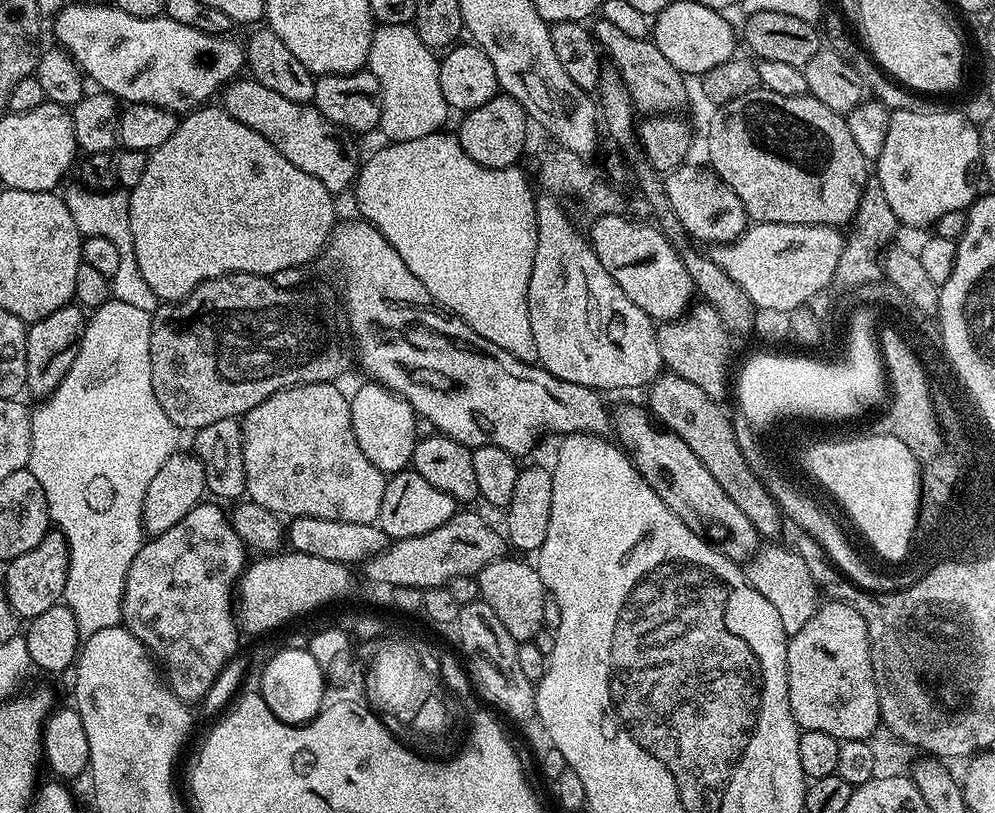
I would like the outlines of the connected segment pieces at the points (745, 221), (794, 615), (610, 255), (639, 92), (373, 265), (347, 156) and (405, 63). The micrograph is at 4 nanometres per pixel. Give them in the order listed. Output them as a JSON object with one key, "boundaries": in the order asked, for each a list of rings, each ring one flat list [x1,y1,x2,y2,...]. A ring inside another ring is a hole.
{"boundaries":[[[685,162,667,173,663,177,666,198,670,198,678,222,691,239,693,236,696,240,705,240,708,246,728,244,744,233,750,221,738,194,734,194,734,190,730,190,715,172,704,168,695,168,692,162]],[[761,547,756,555,746,564,746,575,748,580,774,606,779,620,782,622,782,630,791,638,810,622,810,618,816,613,818,607,818,589,814,577,810,574,806,562,791,547,767,548]],[[597,215,594,219,596,221,592,224,590,239,592,249,598,254,598,262,602,262,602,266,606,266,614,282,622,286,626,298,630,298,630,302,634,302,634,306,641,308,654,322,677,320,679,316,683,316,688,311,694,300,692,279,690,274,686,274,686,266,680,261,677,245,673,244,659,227,647,228,644,224,635,224,634,221,627,220,624,216,616,215]],[[597,19,590,31,601,53,610,59,611,67,615,68,620,80,628,89,633,105,640,114,676,114,688,100,688,88,684,73,679,72,662,55,662,50,652,43,651,39,630,38,623,30,617,30,610,22]],[[363,218,355,219,345,224,344,221,337,223,332,229,322,261,325,270,336,276,348,272,348,281,344,284,344,308,348,311,346,324,356,335,360,364,375,383,385,384,410,402,417,417,430,421,439,435,454,438,471,449,493,444,517,458,523,458,543,432,588,432,591,436,604,436,612,428,610,408,604,405,600,397,603,395,597,389,554,378,554,374,540,367,539,363,522,362,515,351,494,346,494,342,474,334,466,322,437,305,426,286,410,274,410,266,402,262,398,250,390,246,373,224]],[[251,78,233,80,223,89,223,96,222,107,225,112,238,118,238,122,258,130,262,138,269,140,279,150,286,162,294,162,298,170,306,170,306,174,318,178,326,190,340,194,355,185,362,156,356,153,352,145,353,137,326,119,311,103,290,102,290,98,282,98,282,94,266,90,266,86]],[[412,24,377,25,368,55,367,69,379,82,383,112,378,125,387,141,409,141,439,131,450,109,442,96,440,63,437,55,422,42]]]}

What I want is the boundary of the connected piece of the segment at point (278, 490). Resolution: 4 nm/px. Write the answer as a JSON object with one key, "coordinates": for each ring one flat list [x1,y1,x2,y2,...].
{"coordinates":[[299,384,275,392,242,417,242,458,246,466,247,499,281,518,309,516,334,522,374,524,380,519,386,473,378,470,358,446,350,418,350,400,331,384]]}

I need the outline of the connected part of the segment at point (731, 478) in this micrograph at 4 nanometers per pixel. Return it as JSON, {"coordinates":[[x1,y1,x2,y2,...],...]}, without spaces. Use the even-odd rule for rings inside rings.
{"coordinates":[[661,374,647,392,646,407,649,413,663,427,669,428,678,438,682,438,686,446,690,446,698,462,702,462,702,466,710,470,714,482,718,482,718,486,726,490,726,498,730,498,730,502,734,502,734,506,738,506,738,510,742,510,742,514,750,518,761,537,778,535,780,520,782,521,780,505,776,504,766,486,746,464,746,458,740,449,741,441,736,440,736,432,732,429,727,414,720,409,721,405,706,398,704,391,698,390,698,386,691,382,686,382,686,378,678,378,671,374]]}

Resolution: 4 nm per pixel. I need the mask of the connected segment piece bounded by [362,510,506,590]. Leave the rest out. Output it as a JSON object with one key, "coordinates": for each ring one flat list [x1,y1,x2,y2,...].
{"coordinates":[[458,510,446,526,438,526,438,530,430,530,430,534,418,534,418,538,402,538,389,543,384,551,378,553,374,558,365,560,362,565,364,576,373,580,373,585,389,584,390,586,410,586,421,590,428,588,443,589,454,578,463,576,476,576,488,563,503,557,506,550,506,540,499,531,495,532,482,517,472,510]]}

